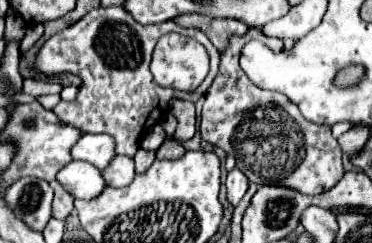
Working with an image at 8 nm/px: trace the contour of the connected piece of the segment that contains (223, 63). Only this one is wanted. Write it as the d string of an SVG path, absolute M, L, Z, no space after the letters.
M248 30L242 36L230 36L226 50L220 54L220 70L212 82L212 86L206 92L206 102L202 108L200 116L200 134L206 142L222 148L228 156L236 158L236 168L254 184L278 184L278 186L288 186L294 188L302 194L320 194L334 186L342 176L342 150L336 138L332 136L328 126L318 126L308 122L300 112L298 106L292 104L286 96L276 96L270 90L262 90L250 82L250 78L244 74L244 70L238 64L238 52L244 48L246 42L250 40L260 40L266 44L270 50L282 50L282 40L278 38L268 38L260 30Z

